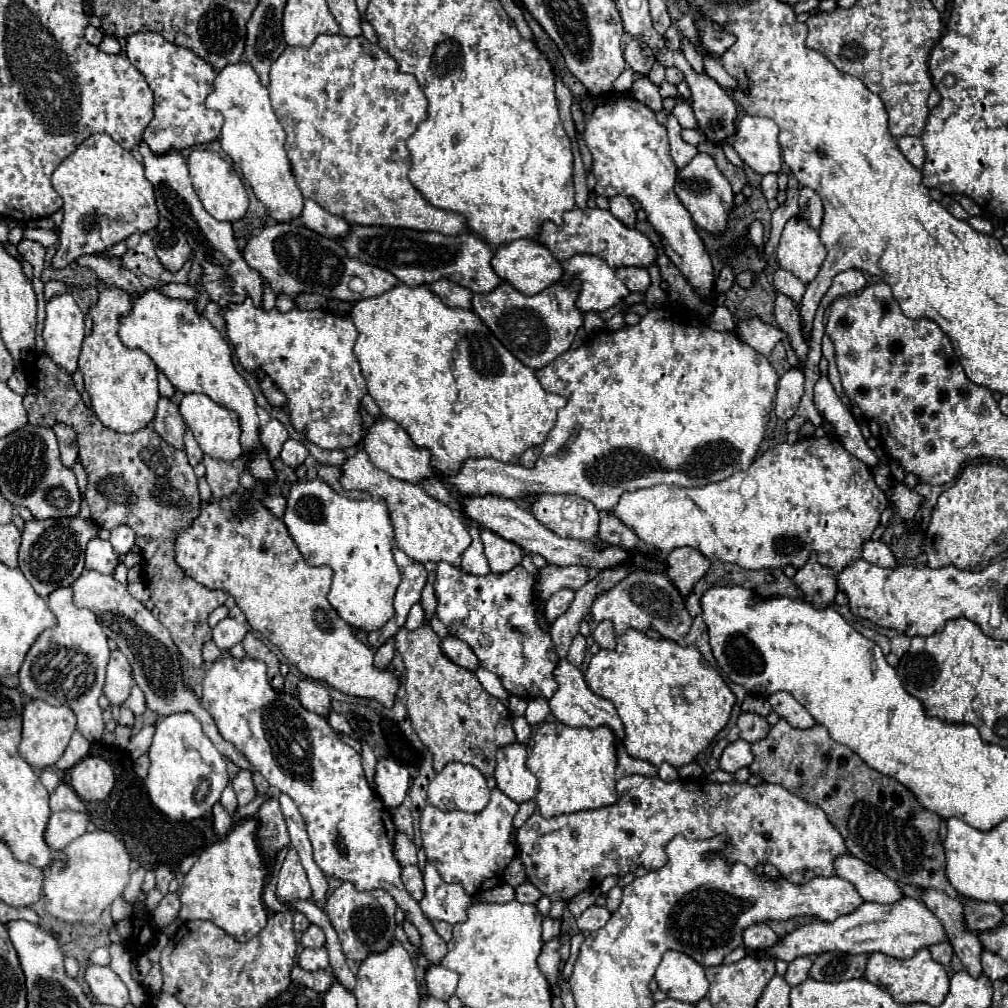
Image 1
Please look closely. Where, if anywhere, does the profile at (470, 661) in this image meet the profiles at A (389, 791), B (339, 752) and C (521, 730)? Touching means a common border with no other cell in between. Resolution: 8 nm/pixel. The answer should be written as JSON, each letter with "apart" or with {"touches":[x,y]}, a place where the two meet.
{"A":"apart","B":"apart","C":"apart"}

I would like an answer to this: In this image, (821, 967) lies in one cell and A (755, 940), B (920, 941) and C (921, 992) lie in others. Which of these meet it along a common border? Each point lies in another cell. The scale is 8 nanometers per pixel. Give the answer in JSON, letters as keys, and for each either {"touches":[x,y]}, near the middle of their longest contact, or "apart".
{"A":"apart","B":{"touches":[842,952]},"C":{"touches":[865,966]}}

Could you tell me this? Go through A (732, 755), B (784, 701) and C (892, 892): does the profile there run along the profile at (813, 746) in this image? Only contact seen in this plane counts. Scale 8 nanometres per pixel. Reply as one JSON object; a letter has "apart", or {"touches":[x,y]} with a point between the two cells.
{"A":{"touches":[752,754]},"B":{"touches":[795,726]},"C":{"touches":[875,867]}}

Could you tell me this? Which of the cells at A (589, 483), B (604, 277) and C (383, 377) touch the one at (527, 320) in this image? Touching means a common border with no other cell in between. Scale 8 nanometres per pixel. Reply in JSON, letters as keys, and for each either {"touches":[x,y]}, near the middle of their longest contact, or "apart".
{"A":{"touches":[553,360]},"B":{"touches":[579,292]},"C":{"touches":[501,342]}}

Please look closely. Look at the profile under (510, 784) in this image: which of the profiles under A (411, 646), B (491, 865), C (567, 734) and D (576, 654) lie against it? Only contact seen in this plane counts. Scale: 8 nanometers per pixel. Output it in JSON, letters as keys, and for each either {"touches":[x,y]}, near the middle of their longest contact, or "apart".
{"A":{"touches":[495,754]},"B":{"touches":[507,796]},"C":{"touches":[532,773]},"D":"apart"}

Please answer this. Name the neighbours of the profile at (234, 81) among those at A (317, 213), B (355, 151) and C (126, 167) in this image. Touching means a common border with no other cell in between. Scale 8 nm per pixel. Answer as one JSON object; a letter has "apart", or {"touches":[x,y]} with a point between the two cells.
{"A":{"touches":[302,209]},"B":{"touches":[284,143]},"C":"apart"}

